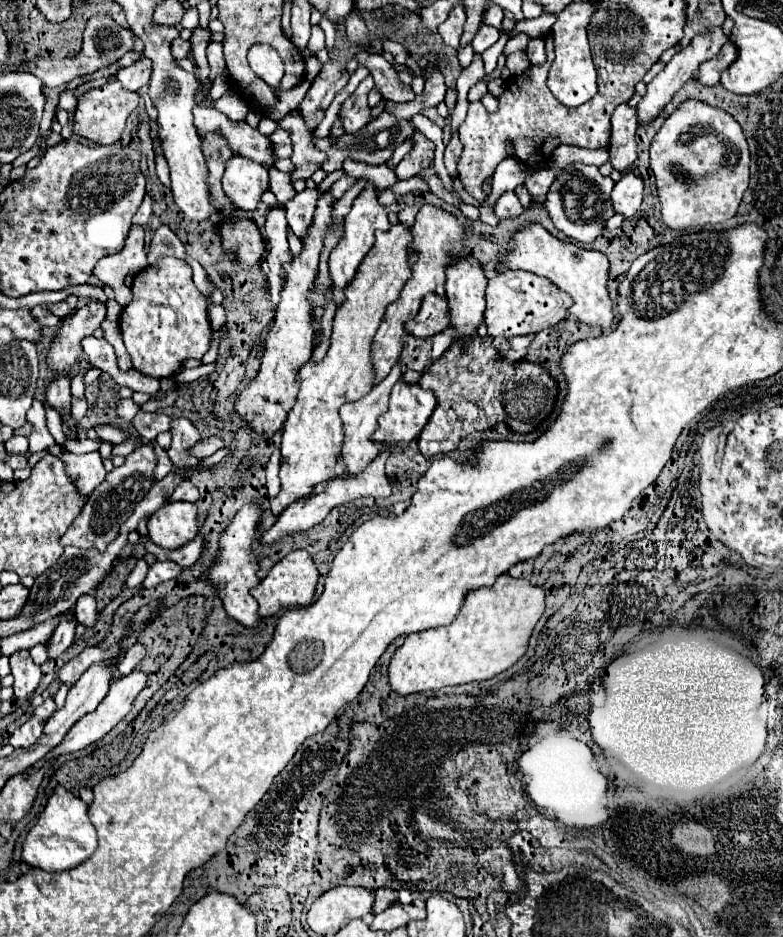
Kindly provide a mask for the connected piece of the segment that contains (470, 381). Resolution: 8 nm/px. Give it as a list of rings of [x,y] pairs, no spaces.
[[[477,334],[473,338],[455,340],[445,350],[445,354],[439,360],[435,360],[421,374],[419,386],[423,386],[425,390],[433,390],[437,397],[437,407],[419,436],[419,450],[426,458],[457,450],[457,444],[461,442],[462,438],[466,438],[475,431],[481,432],[488,428],[495,428],[497,422],[505,422],[511,430],[515,430],[519,434],[529,434],[529,432],[537,430],[543,420],[549,418],[549,414],[553,412],[555,400],[557,400],[557,392],[559,392],[555,378],[541,364],[529,362],[529,360],[509,362],[493,346],[491,336],[481,338]]]

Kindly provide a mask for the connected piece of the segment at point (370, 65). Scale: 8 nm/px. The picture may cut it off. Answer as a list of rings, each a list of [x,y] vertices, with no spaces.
[[[359,50],[355,54],[355,60],[359,62],[359,66],[365,66],[369,70],[383,98],[393,102],[409,102],[415,98],[411,86],[401,84],[397,70],[383,56],[375,56],[375,54],[369,54],[367,50]]]

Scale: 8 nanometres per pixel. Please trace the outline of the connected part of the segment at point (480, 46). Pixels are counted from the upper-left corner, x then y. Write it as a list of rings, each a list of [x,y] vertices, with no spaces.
[[[481,26],[479,32],[473,38],[473,48],[475,48],[477,54],[483,54],[497,40],[499,40],[499,32],[497,30],[491,30],[491,26]]]

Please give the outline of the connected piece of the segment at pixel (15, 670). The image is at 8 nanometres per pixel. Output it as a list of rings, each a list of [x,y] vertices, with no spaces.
[[[27,650],[15,652],[9,660],[11,660],[11,674],[15,678],[15,684],[13,684],[15,698],[17,700],[29,698],[35,692],[35,688],[39,686],[41,668],[31,660]]]

